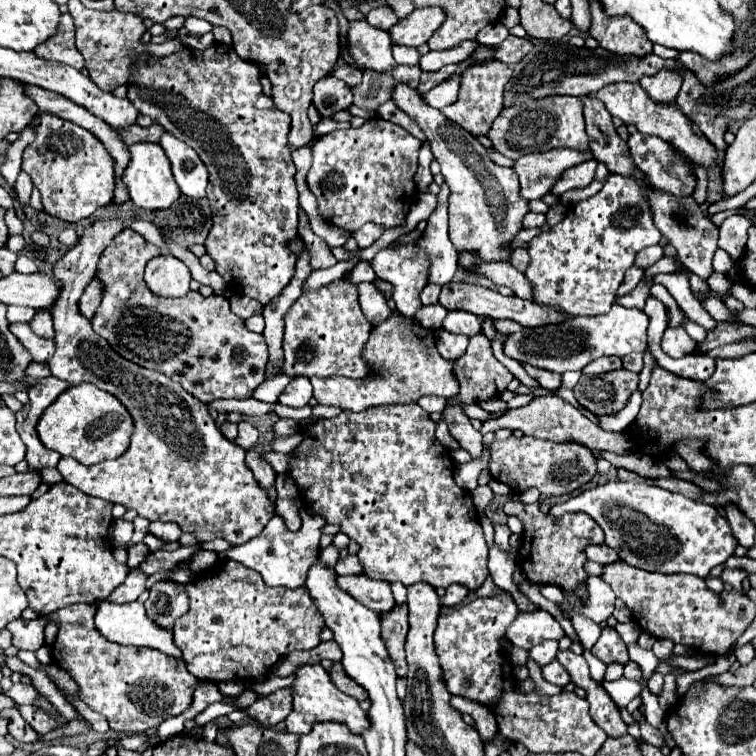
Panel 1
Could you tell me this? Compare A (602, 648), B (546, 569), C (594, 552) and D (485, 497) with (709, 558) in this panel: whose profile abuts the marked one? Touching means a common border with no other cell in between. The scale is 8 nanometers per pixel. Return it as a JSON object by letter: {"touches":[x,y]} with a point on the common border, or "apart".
{"A":"apart","B":{"touches":[585,513]},"C":{"touches":[613,549]},"D":"apart"}

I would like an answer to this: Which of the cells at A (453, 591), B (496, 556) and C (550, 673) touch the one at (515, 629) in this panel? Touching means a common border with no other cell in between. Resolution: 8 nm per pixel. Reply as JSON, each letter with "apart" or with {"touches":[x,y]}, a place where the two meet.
{"A":"apart","B":{"touches":[528,610]},"C":"apart"}

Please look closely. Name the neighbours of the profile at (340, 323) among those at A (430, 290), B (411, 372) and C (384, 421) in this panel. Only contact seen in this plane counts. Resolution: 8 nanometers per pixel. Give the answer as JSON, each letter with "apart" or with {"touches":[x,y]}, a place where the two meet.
{"A":"apart","B":{"touches":[346,375]},"C":"apart"}

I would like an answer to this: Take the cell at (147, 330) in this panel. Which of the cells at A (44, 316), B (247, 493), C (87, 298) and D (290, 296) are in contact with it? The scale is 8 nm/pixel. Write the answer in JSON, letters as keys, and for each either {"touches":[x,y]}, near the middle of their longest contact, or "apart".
{"A":"apart","B":{"touches":[144,367]},"C":{"touches":[102,297]},"D":{"touches":[268,354]}}

